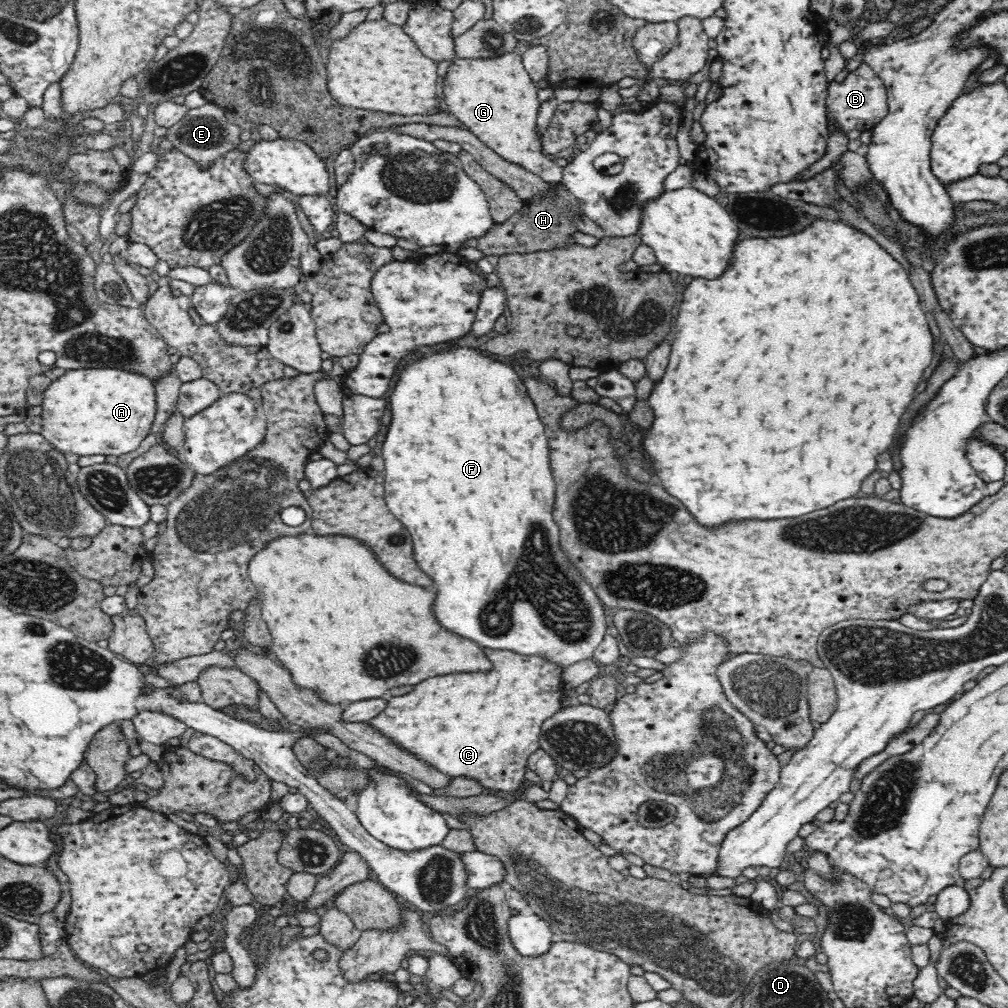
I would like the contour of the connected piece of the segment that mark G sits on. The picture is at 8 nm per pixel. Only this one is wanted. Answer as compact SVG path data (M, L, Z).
M510 51L495 57L453 59L441 90L448 112L498 155L521 164L549 183L561 182L563 168L541 151L540 134L535 131L540 108L536 97L538 86L531 81L522 55Z

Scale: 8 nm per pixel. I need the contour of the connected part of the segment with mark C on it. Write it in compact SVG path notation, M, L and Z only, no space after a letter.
M481 647L481 649L486 655L486 658L491 662L490 669L474 672L453 672L431 676L429 679L421 680L421 683L414 685L414 688L412 688L408 694L394 697L389 696L388 708L379 716L376 716L376 718L371 719L368 724L374 726L374 728L386 734L389 738L394 739L394 741L400 744L405 750L416 754L419 758L422 758L422 760L426 760L427 764L432 764L444 774L452 775L452 778L457 776L472 777L472 779L478 779L480 785L484 785L487 792L504 790L504 792L515 793L528 783L524 778L524 773L526 771L525 769L528 768L527 764L530 754L540 749L540 747L538 747L538 741L542 724L562 709L561 699L564 693L564 687L561 683L561 674L563 668L562 665L554 663L550 661L548 657L542 657L542 655L525 655L511 651L510 649L504 650L488 647Z

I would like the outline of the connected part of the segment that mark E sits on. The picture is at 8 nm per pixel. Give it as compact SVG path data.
M208 102L198 108L188 109L176 124L167 128L165 138L170 140L174 149L180 150L206 168L218 156L236 149L236 145L240 143L238 135L242 131L238 126L228 123L224 112L217 104Z

